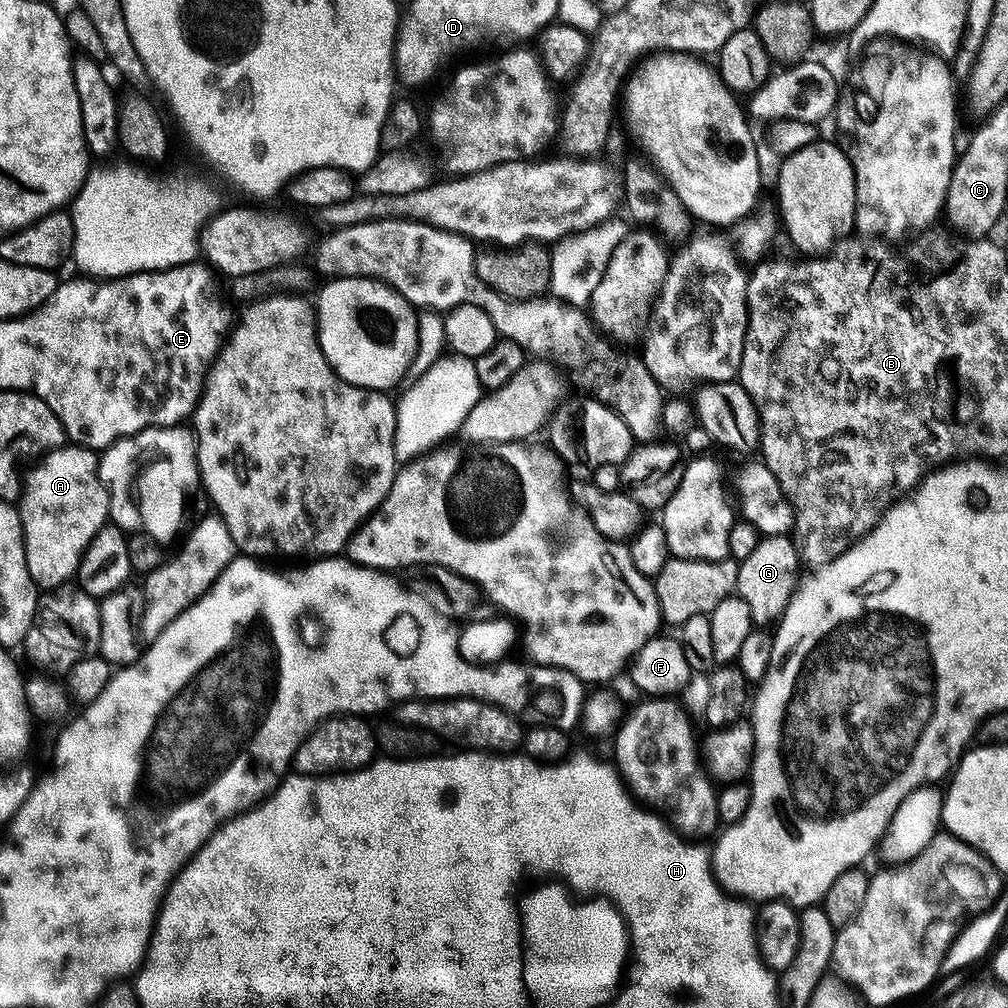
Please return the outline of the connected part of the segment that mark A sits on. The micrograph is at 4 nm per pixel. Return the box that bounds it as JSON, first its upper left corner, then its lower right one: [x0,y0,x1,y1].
[18,446,110,590]

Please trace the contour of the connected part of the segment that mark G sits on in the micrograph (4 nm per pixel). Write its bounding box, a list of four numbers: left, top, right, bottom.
[735,534,802,626]

